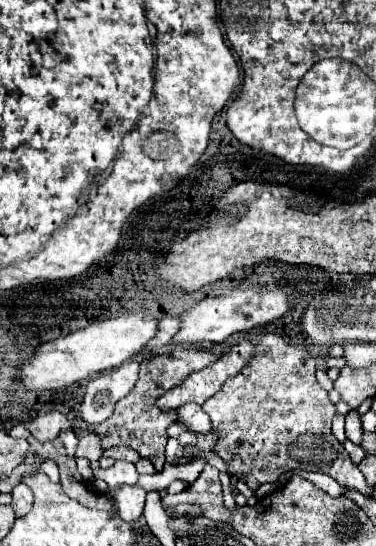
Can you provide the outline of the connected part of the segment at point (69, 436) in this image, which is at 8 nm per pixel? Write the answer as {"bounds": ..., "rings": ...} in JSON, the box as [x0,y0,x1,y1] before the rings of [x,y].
{"bounds":[58,429,78,457],"rings":[[[68,429],[68,431],[62,431],[58,439],[64,443],[64,447],[66,447],[66,453],[68,453],[70,457],[74,457],[74,451],[76,451],[76,445],[78,445],[78,439],[76,439],[74,431],[70,431],[70,429]]]}

